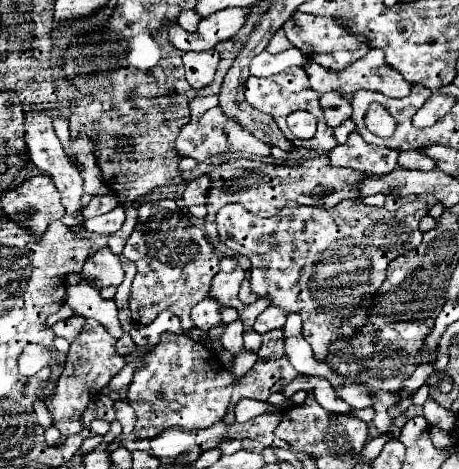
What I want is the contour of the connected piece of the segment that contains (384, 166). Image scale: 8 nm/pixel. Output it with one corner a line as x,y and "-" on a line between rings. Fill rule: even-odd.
351,132
345,144
329,152
333,166
347,166
365,174
389,174
397,164
397,156
397,150
367,144
357,132

